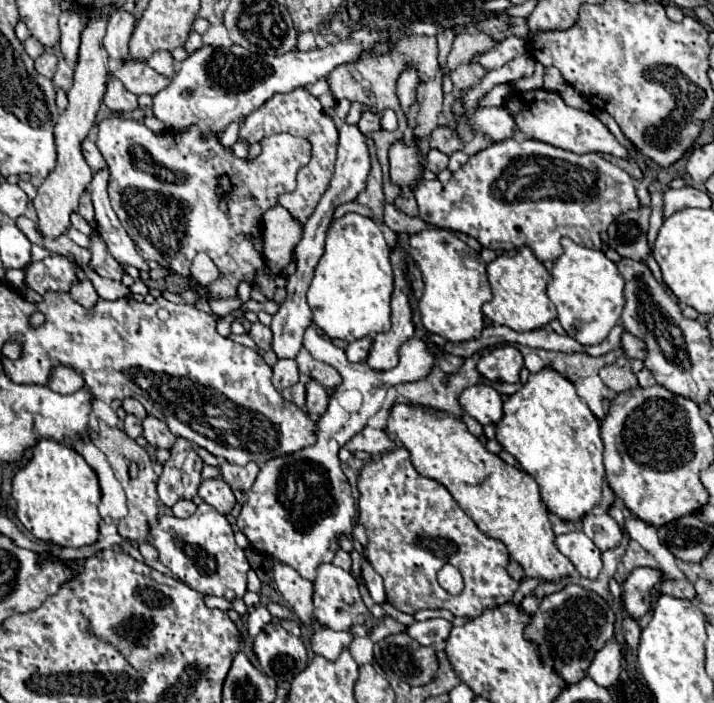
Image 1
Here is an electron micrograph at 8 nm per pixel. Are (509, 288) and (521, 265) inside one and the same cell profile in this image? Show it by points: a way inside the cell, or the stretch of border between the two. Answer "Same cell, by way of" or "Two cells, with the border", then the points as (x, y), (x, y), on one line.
Same cell, by way of (512, 277)

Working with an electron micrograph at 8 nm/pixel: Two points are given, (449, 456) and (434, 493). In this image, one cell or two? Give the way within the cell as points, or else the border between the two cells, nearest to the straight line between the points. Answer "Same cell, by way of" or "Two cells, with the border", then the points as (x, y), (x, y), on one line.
Two cells, with the border (415, 469), (420, 475), (435, 479), (438, 483), (444, 485), (459, 506)

